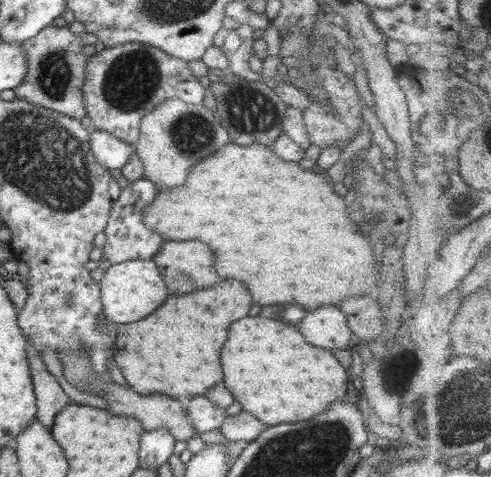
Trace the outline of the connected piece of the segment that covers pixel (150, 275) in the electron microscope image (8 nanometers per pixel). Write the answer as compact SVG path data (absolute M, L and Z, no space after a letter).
M126 260L104 270L99 281L102 314L116 324L127 324L145 318L169 296L161 274L152 260Z

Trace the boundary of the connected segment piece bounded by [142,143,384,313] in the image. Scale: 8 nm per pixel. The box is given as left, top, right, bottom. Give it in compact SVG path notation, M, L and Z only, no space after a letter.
M259 143L248 144L245 148L241 148L237 144L225 144L219 150L215 150L213 154L209 154L209 158L203 158L193 168L189 168L189 172L187 172L187 176L183 181L183 186L157 190L152 201L145 208L142 208L142 223L167 241L199 240L199 242L207 244L211 254L213 254L213 268L215 268L217 276L237 278L237 280L245 282L255 304L259 304L262 307L291 302L291 304L299 304L307 313L315 310L315 308L319 308L321 304L335 307L343 300L347 300L347 298L374 295L380 286L380 276L384 272L379 272L379 274L375 272L375 264L373 264L373 258L371 258L369 242L363 236L359 236L359 232L355 232L351 228L349 220L345 218L346 203L346 198L337 195L333 191L332 185L328 184L321 175L299 167L296 162L283 162L282 159L275 155L271 147L268 148Z

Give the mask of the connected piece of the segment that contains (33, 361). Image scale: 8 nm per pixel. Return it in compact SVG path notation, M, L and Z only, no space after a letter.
M27 342L27 354L29 354L29 368L31 368L31 382L37 398L37 420L45 426L51 426L54 416L71 402L59 387L57 380L51 375L43 361L33 350L33 345Z

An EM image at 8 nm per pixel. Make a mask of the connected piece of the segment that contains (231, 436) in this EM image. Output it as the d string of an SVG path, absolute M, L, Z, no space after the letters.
M241 411L235 416L226 416L219 425L218 431L231 442L244 445L257 438L257 435L264 431L267 426L255 420L251 414Z

